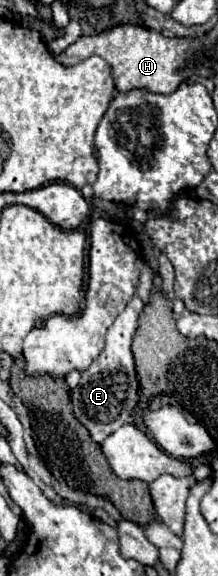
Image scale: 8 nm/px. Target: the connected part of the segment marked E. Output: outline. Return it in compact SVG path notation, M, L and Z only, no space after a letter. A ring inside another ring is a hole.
M134 294L124 308L122 314L114 320L114 324L108 328L106 334L106 348L102 354L92 362L92 366L82 372L80 384L70 392L70 400L74 406L74 416L76 420L86 426L94 442L102 442L108 434L112 434L116 428L132 420L134 406L138 402L138 376L134 370L134 358L130 352L132 336L138 328L138 314L142 312L144 302L140 300L138 294Z

